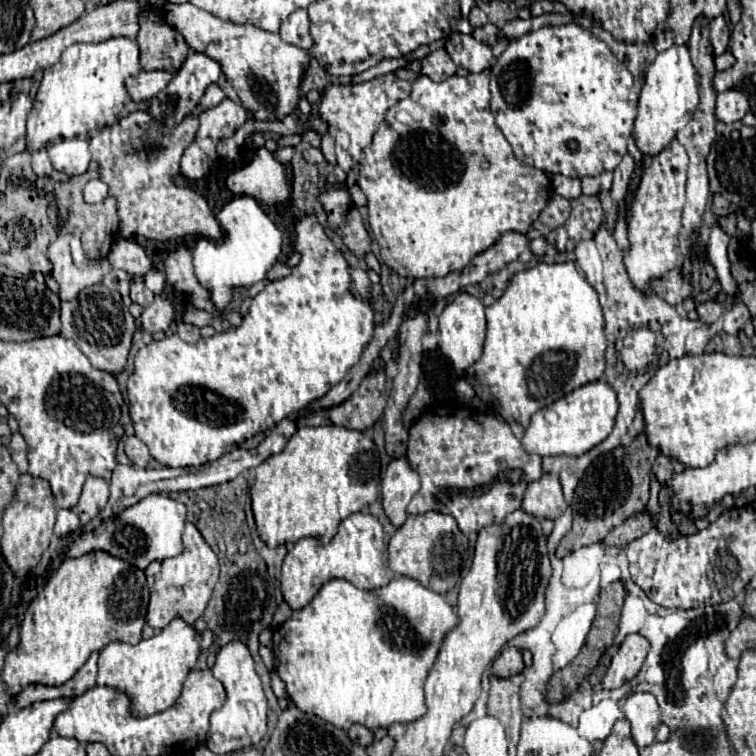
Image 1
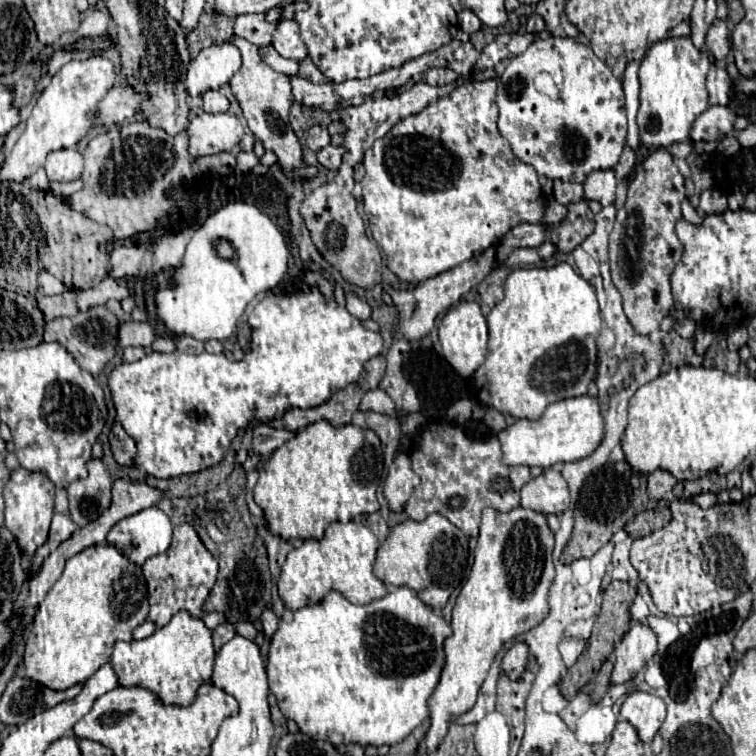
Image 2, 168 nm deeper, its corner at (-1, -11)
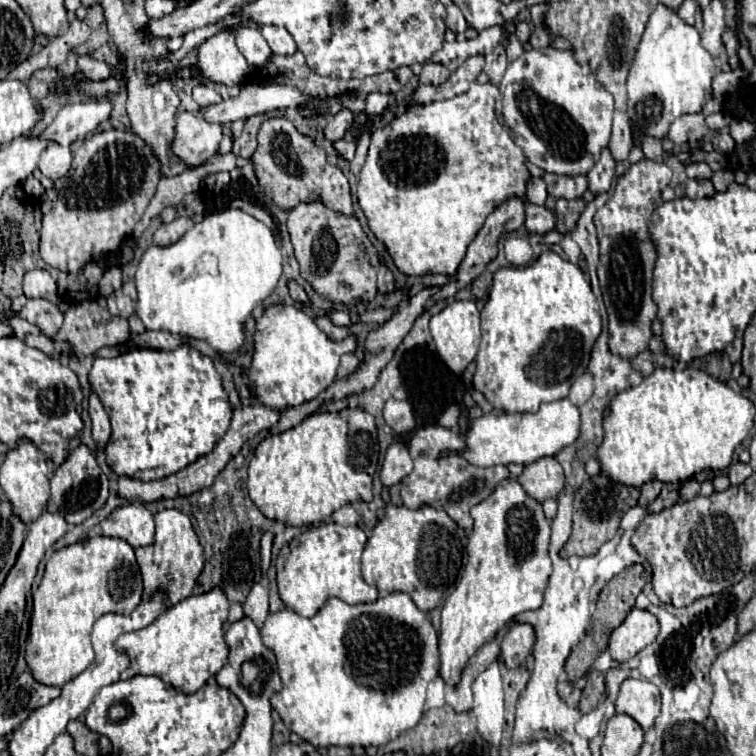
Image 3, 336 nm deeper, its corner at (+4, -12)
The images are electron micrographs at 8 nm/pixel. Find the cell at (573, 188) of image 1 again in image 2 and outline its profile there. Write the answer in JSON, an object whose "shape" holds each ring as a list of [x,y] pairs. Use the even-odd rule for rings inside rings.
{"shape":[[[555,179],[553,181],[553,195],[559,203],[569,205],[569,203],[583,199],[583,185],[581,183],[565,183],[565,181]]]}

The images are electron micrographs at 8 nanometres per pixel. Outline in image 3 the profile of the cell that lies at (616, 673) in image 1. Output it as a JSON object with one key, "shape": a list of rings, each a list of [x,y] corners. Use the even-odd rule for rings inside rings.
{"shape":[[[632,610],[626,620],[612,632],[608,650],[612,660],[628,662],[640,650],[656,640],[658,634],[658,620],[648,610]]]}

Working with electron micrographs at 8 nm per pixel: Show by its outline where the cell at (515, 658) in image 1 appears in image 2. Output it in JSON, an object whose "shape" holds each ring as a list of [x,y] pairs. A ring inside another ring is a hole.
{"shape":[[[515,643],[505,655],[503,655],[503,661],[501,661],[501,669],[503,673],[509,677],[509,679],[521,679],[523,677],[523,671],[527,667],[527,655],[529,655],[529,647],[525,643]]]}

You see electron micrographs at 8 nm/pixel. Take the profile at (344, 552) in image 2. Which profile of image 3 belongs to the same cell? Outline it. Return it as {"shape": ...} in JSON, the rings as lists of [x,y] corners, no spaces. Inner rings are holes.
{"shape":[[[322,522],[296,536],[276,558],[276,580],[282,602],[304,618],[314,616],[328,598],[340,598],[346,604],[374,602],[378,588],[366,584],[360,574],[360,558],[366,542],[368,536],[360,526],[342,526],[336,522]]]}

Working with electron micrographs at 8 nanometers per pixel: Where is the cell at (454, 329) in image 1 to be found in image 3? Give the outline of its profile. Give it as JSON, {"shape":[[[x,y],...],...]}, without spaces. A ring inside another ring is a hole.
{"shape":[[[452,300],[452,302],[448,302],[448,306],[442,312],[432,316],[430,332],[432,332],[432,338],[436,342],[436,352],[446,362],[446,366],[454,374],[462,374],[466,370],[466,366],[478,354],[478,346],[480,346],[480,338],[482,338],[480,312],[472,300]]]}

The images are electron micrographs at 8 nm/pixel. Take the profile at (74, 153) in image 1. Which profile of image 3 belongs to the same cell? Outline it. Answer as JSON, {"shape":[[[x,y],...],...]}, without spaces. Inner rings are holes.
{"shape":[[[50,144],[40,156],[38,170],[44,176],[48,176],[50,180],[60,180],[60,178],[64,178],[68,174],[70,164],[72,164],[70,148],[60,146],[60,144]]]}

